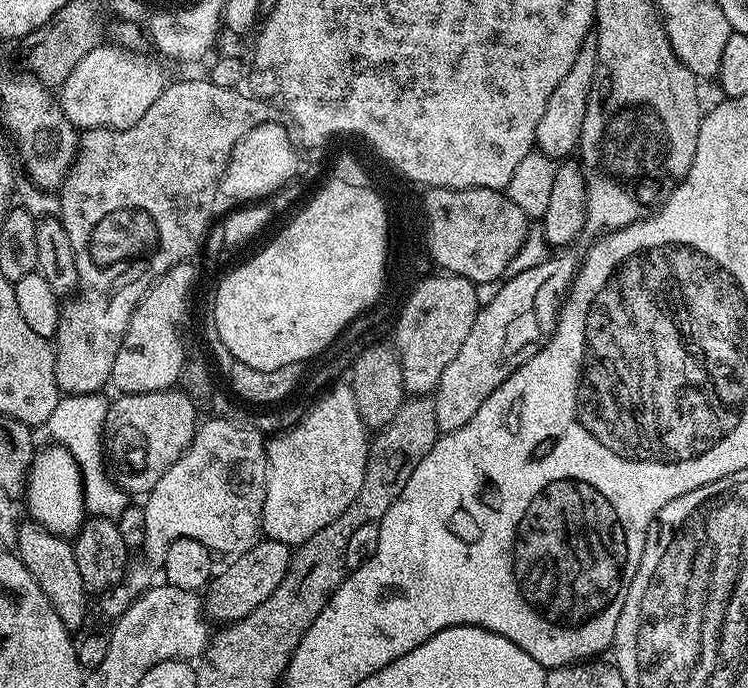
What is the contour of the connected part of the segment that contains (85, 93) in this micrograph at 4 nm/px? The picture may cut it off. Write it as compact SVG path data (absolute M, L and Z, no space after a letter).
M101 43L100 47L90 50L74 70L70 70L70 78L61 84L58 89L58 103L60 109L70 118L70 122L78 130L87 130L90 128L113 128L114 130L126 130L154 106L158 94L166 87L164 80L164 68L159 64L159 59L151 60L148 56L139 56L141 53L136 50L129 50L119 46L113 46L111 43Z

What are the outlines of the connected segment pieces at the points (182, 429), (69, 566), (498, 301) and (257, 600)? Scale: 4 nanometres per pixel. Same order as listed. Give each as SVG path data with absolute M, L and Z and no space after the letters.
M134 392L120 394L108 405L104 423L104 451L110 475L129 494L147 494L178 462L198 427L198 409L187 392Z
M35 522L21 523L14 537L14 551L30 570L34 582L42 586L42 594L54 606L58 618L62 618L69 630L77 630L84 624L88 616L88 600L90 593L84 589L82 574L78 571L78 561L74 558L72 540L46 530Z
M564 250L559 254L549 255L548 259L533 266L531 270L522 270L522 274L504 280L498 294L494 294L494 298L490 298L490 302L479 309L466 342L462 343L458 354L451 359L450 366L443 371L434 391L436 421L441 433L453 432L466 426L466 422L470 422L470 418L474 418L474 413L482 407L482 402L486 402L486 398L490 398L490 394L494 394L494 390L498 390L498 386L502 386L502 382L506 382L506 378L510 378L510 374L514 374L518 366L534 358L534 354L538 354L545 340L551 336L562 307L562 297L578 264L577 257L572 257L570 253L571 251Z
M267 538L257 540L254 546L250 546L250 550L229 559L232 561L221 572L219 569L213 575L202 596L202 607L205 613L213 621L224 620L220 622L246 618L246 614L258 610L258 606L262 606L262 602L266 602L266 598L270 598L270 594L278 590L282 578L286 578L293 555L293 549L282 542Z

